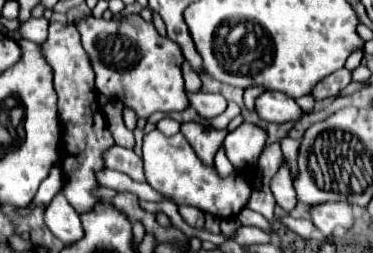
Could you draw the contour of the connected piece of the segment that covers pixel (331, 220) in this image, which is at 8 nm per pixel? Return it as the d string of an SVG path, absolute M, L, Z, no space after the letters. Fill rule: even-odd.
M320 203L312 207L312 221L322 231L324 237L330 237L336 227L350 229L354 225L350 203Z

